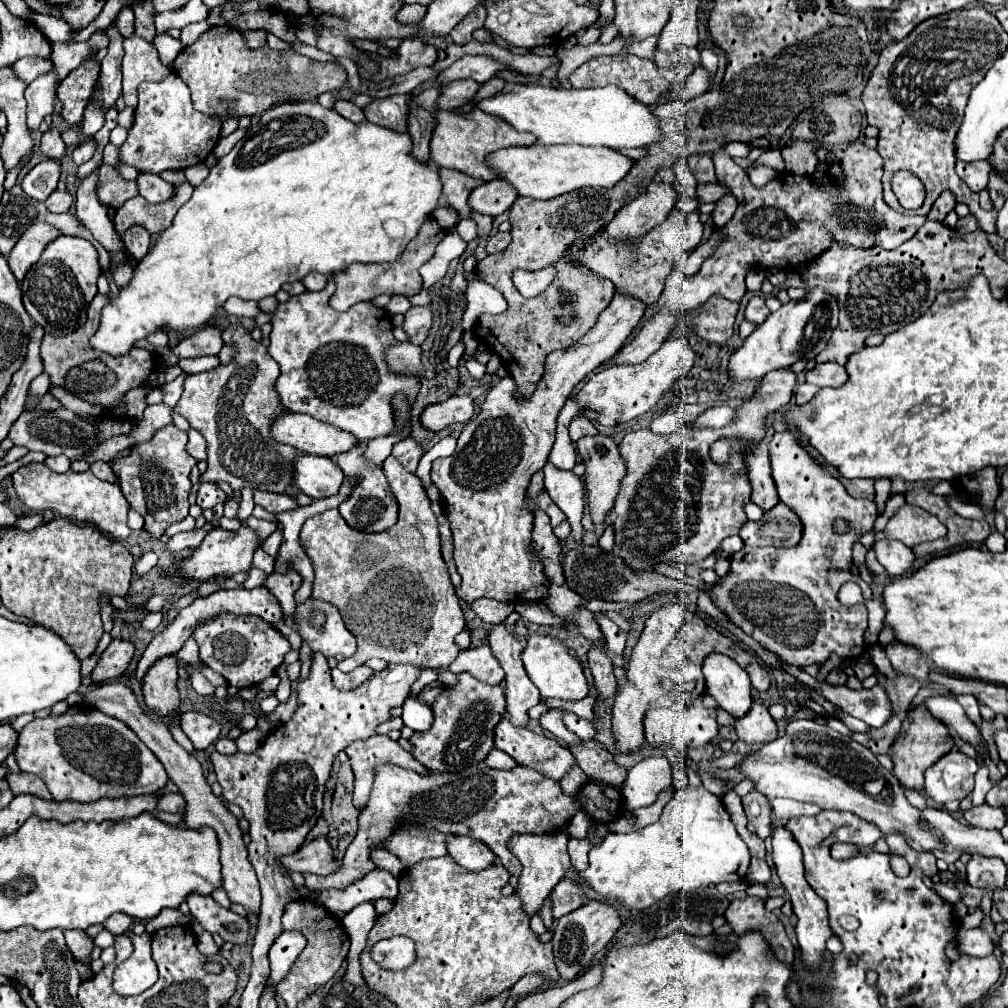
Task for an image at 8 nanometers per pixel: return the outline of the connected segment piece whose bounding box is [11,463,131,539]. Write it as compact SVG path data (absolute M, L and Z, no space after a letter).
M29 463L25 467L19 467L11 475L11 479L13 479L19 499L33 511L51 509L51 511L57 511L61 517L67 517L77 523L85 523L85 521L93 519L97 529L105 535L111 535L113 539L125 539L131 533L131 529L127 527L129 505L123 499L119 485L101 481L91 471L53 473L43 463Z

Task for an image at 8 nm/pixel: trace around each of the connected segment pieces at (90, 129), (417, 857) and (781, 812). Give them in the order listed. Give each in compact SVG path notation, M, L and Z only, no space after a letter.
M95 88L92 98L89 101L89 105L87 105L87 109L85 109L85 115L83 115L83 123L81 123L81 131L83 131L83 135L85 137L93 137L101 127L103 127L103 117L105 117L105 113L101 111L101 107L99 107L99 103L95 103Z
M409 825L409 827L399 827L395 831L395 835L391 835L385 841L385 847L395 857L399 857L405 867L411 867L423 859L447 855L445 839L447 839L447 835L443 835L443 833L421 831L419 827Z
M775 799L773 801L773 815L777 821L787 823L791 817L797 815L817 815L821 809L813 803L795 803L791 799Z

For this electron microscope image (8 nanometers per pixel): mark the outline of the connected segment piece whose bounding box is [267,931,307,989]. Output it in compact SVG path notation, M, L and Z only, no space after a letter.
M283 931L275 943L269 949L269 961L271 961L271 975L269 975L269 983L267 987L275 989L275 985L283 979L283 975L287 975L287 971L291 969L291 965L295 963L295 959L299 957L299 953L305 947L305 937L297 931Z

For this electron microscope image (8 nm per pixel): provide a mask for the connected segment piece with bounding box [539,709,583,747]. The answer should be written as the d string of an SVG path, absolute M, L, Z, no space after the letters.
M559 709L547 711L539 721L541 721L541 725L543 725L545 729L549 729L549 731L551 731L553 735L557 735L563 743L567 743L567 747L575 747L575 745L581 745L581 743L583 743L583 739L579 739L575 733L571 733L571 731L563 725Z

